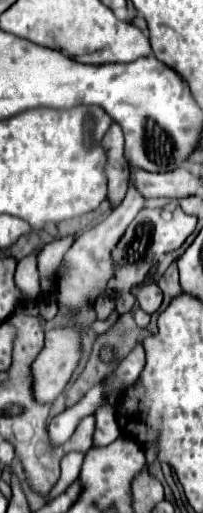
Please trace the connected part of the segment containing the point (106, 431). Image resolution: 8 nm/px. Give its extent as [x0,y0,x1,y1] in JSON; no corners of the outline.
[94,409,120,445]

